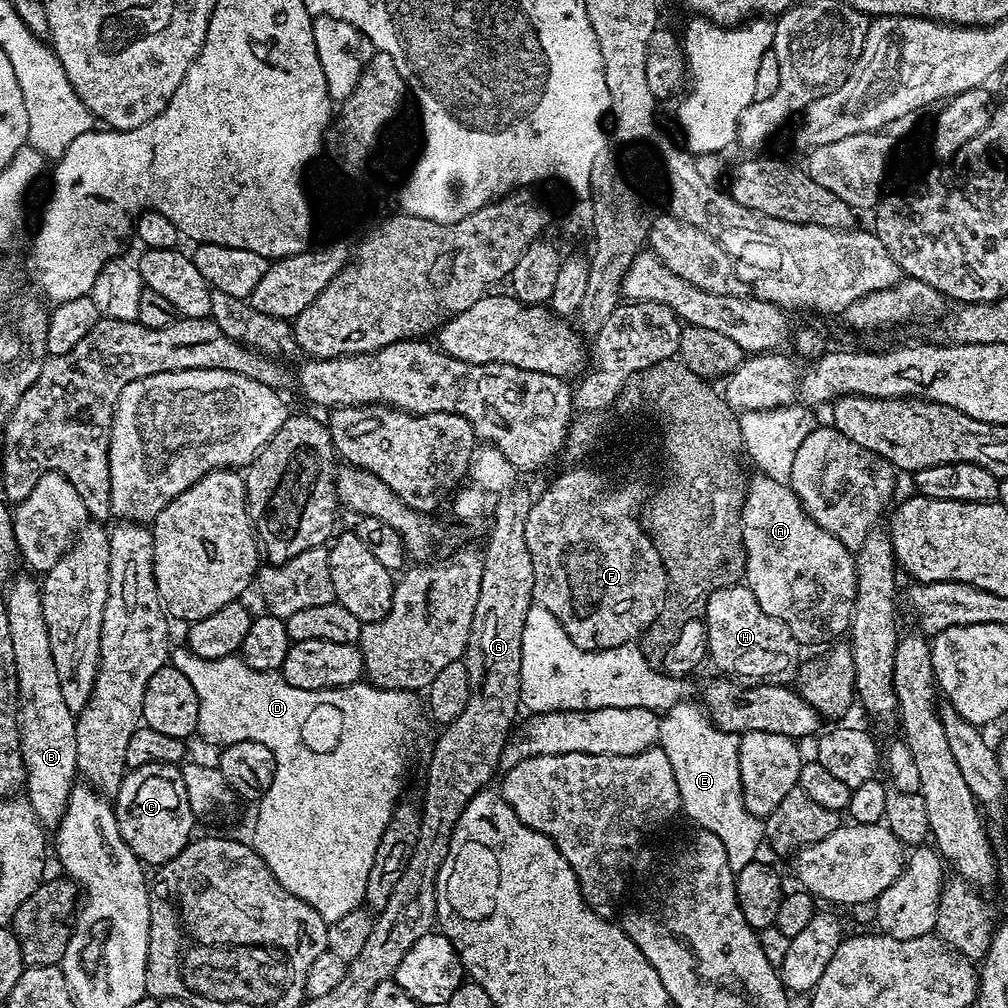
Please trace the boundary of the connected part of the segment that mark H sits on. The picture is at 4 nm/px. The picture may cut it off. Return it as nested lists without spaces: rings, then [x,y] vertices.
[[[743,583],[730,584],[727,588],[719,588],[716,592],[710,593],[708,601],[704,603],[702,619],[708,628],[707,655],[711,662],[713,660],[724,671],[721,673],[725,677],[782,685],[787,685],[797,679],[796,659],[802,652],[802,645],[794,638],[794,634],[790,634],[790,630],[786,630],[782,622],[778,622],[778,618],[770,618],[770,614],[766,614],[762,606],[758,606],[754,594]]]

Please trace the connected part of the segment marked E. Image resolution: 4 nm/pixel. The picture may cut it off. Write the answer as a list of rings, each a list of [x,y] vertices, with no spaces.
[[[688,703],[676,704],[660,716],[658,747],[670,758],[683,815],[688,815],[697,829],[714,834],[726,846],[726,858],[730,858],[732,871],[737,873],[757,859],[756,851],[766,840],[764,820],[746,810],[738,770],[740,736],[719,728],[699,703]]]

